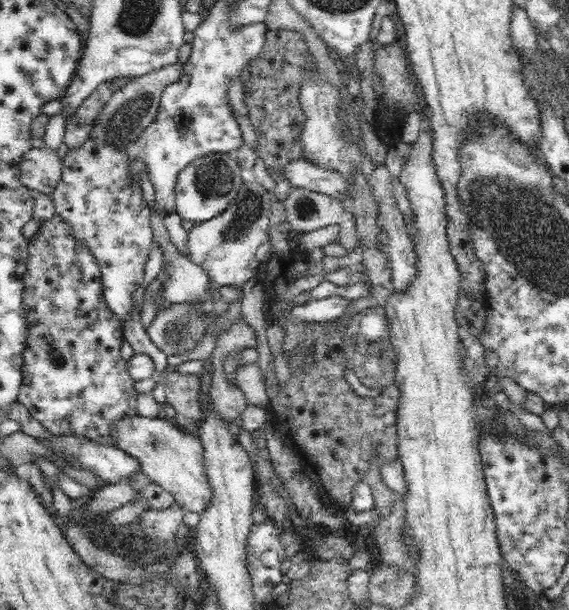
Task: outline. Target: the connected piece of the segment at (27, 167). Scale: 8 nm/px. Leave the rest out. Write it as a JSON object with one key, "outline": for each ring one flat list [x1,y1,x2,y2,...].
{"outline":[[32,148,20,159,20,180,32,191,50,195,63,173,62,159,52,148]]}

